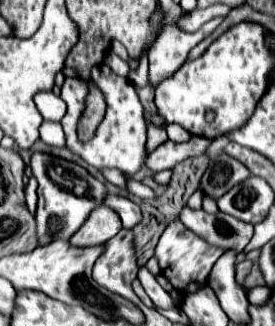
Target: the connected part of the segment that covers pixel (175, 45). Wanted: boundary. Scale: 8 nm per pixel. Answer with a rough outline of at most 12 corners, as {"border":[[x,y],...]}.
{"border":[[224,17],[196,33],[164,25],[150,45],[150,83],[172,77],[188,51]]}

